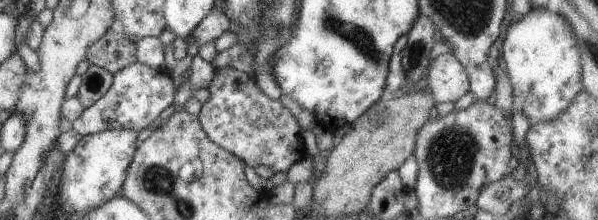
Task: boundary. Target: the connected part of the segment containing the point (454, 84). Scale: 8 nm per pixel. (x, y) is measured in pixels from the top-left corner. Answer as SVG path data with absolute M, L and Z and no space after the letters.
M443 53L433 60L424 80L436 104L455 103L470 91L467 69L451 53Z

